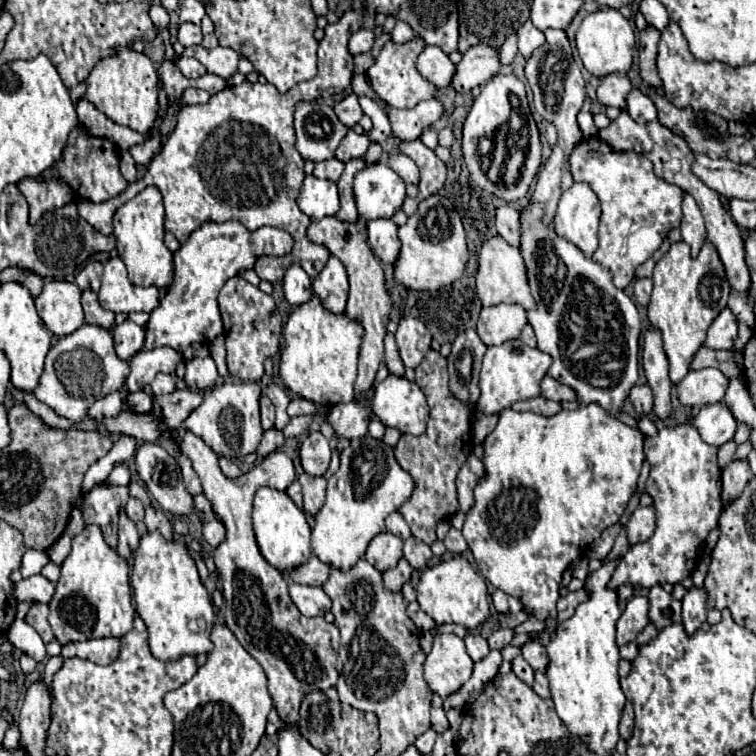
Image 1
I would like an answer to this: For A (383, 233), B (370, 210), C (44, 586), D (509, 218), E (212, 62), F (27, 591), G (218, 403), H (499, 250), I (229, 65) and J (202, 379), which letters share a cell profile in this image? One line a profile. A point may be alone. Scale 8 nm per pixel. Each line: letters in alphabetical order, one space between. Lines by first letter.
A
B
C F
D
E I
G
H
J

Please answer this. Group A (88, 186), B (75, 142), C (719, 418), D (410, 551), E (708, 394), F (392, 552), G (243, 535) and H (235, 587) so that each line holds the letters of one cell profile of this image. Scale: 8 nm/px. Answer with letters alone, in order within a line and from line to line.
A B
C
D
E
F
G H

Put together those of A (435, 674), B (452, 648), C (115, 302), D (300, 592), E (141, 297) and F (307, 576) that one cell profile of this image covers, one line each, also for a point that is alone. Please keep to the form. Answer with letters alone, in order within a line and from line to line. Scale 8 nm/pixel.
A B
C E
D
F

